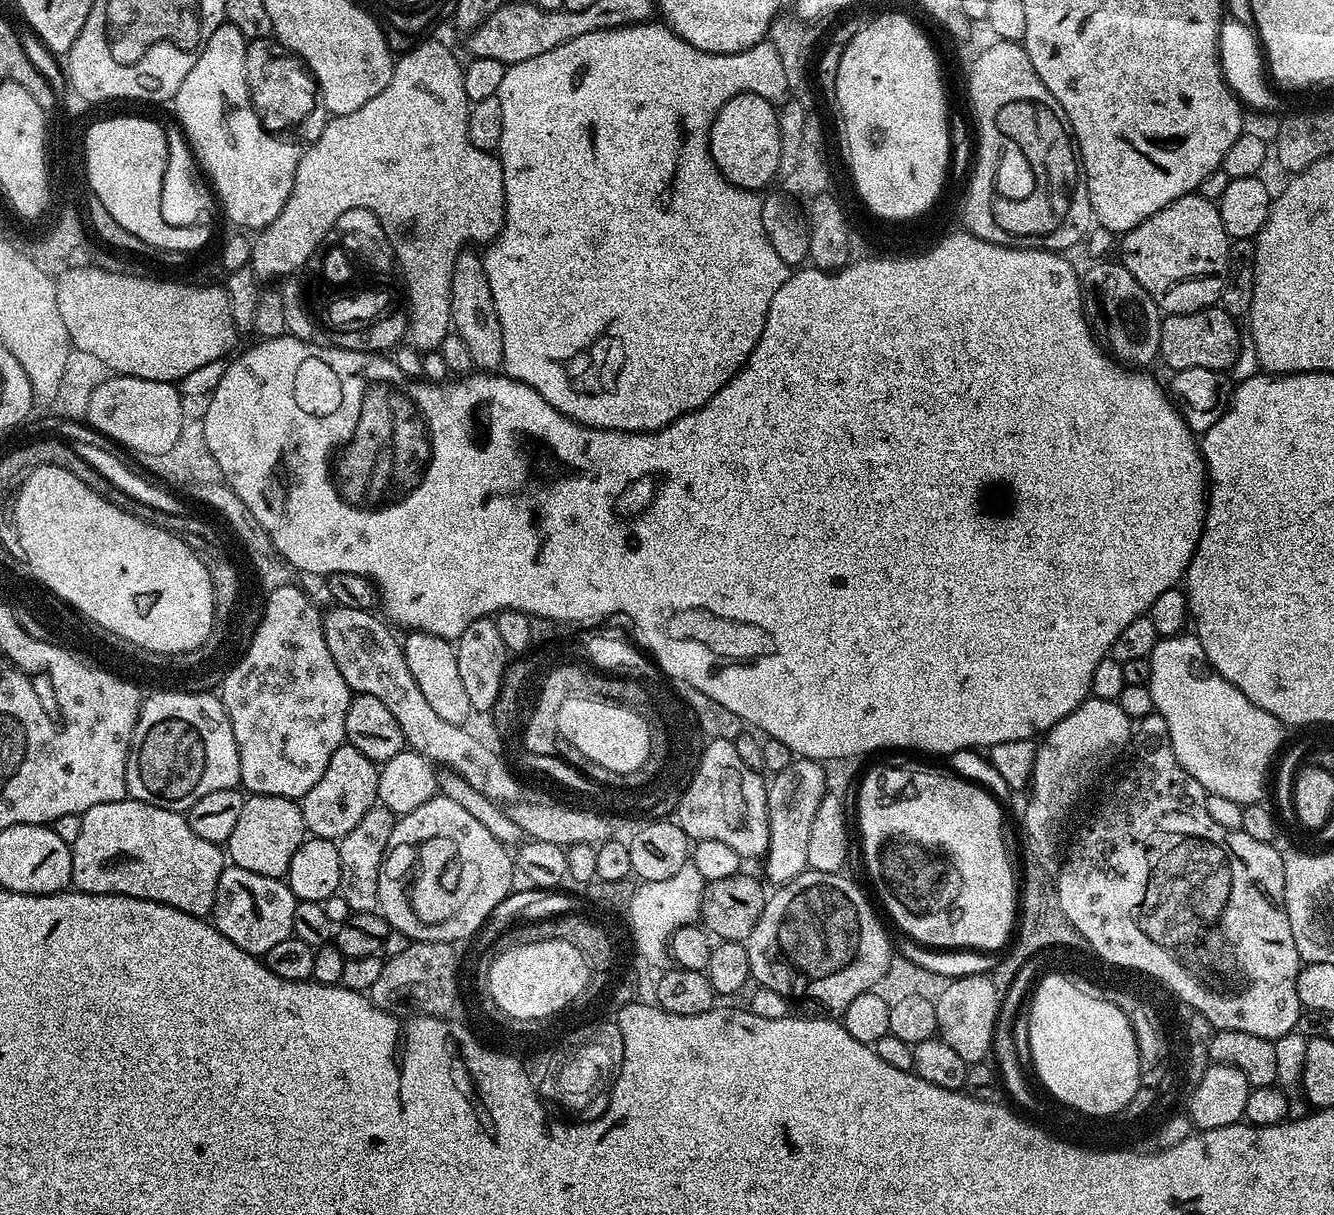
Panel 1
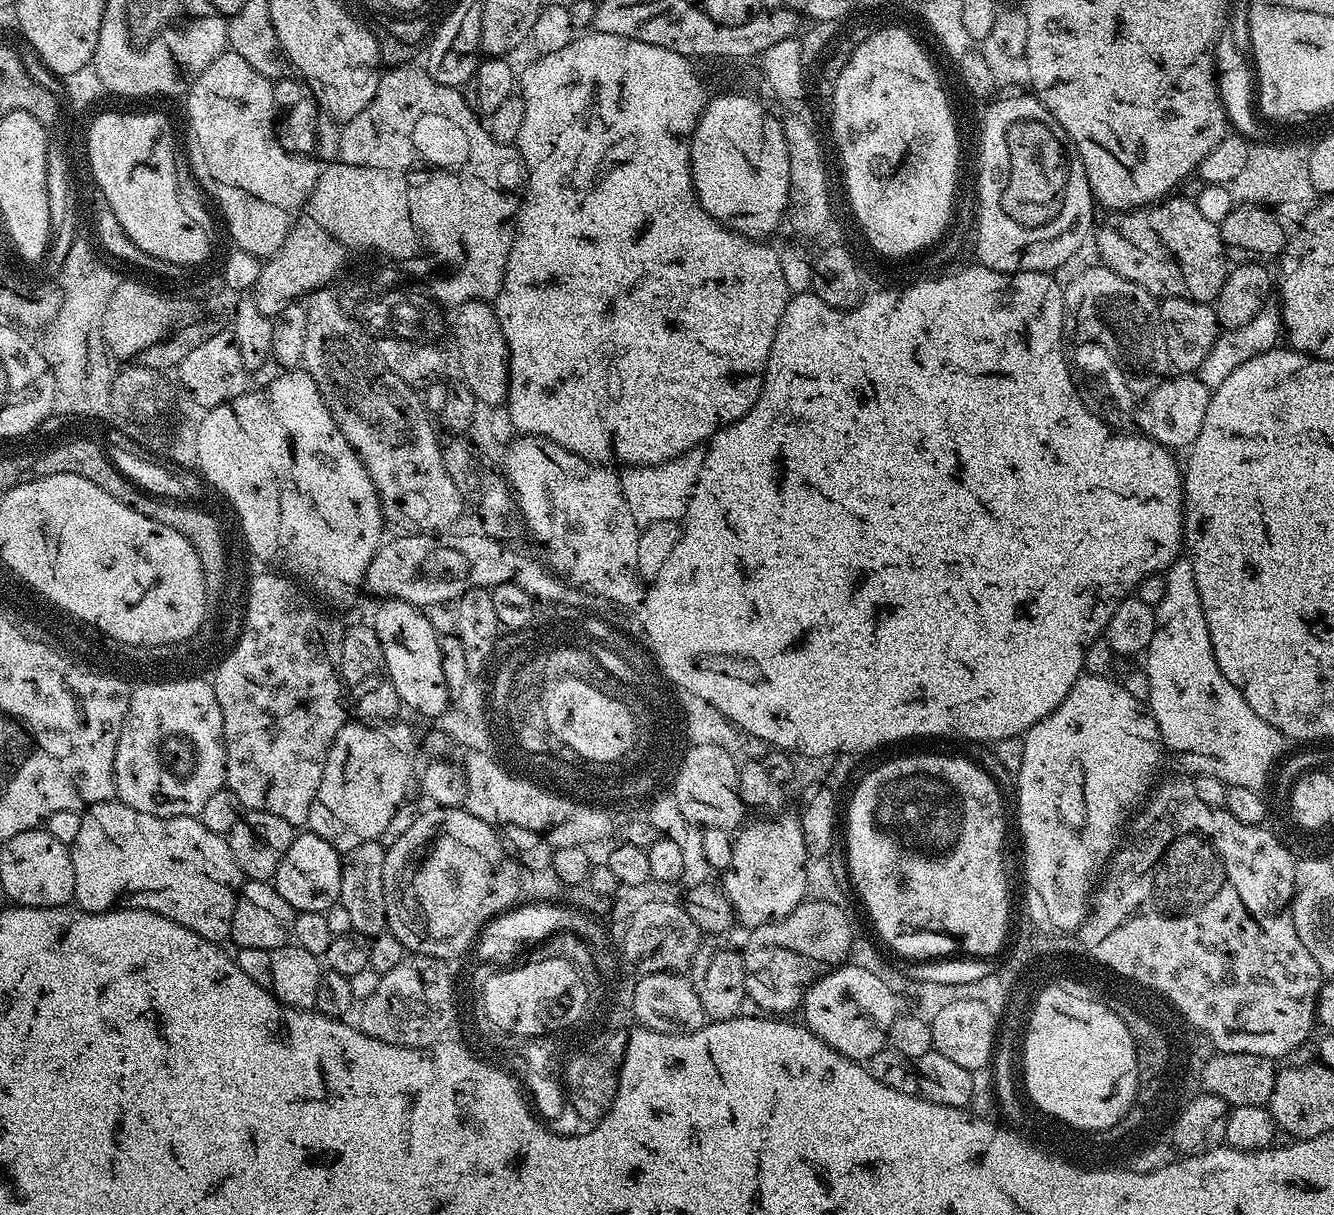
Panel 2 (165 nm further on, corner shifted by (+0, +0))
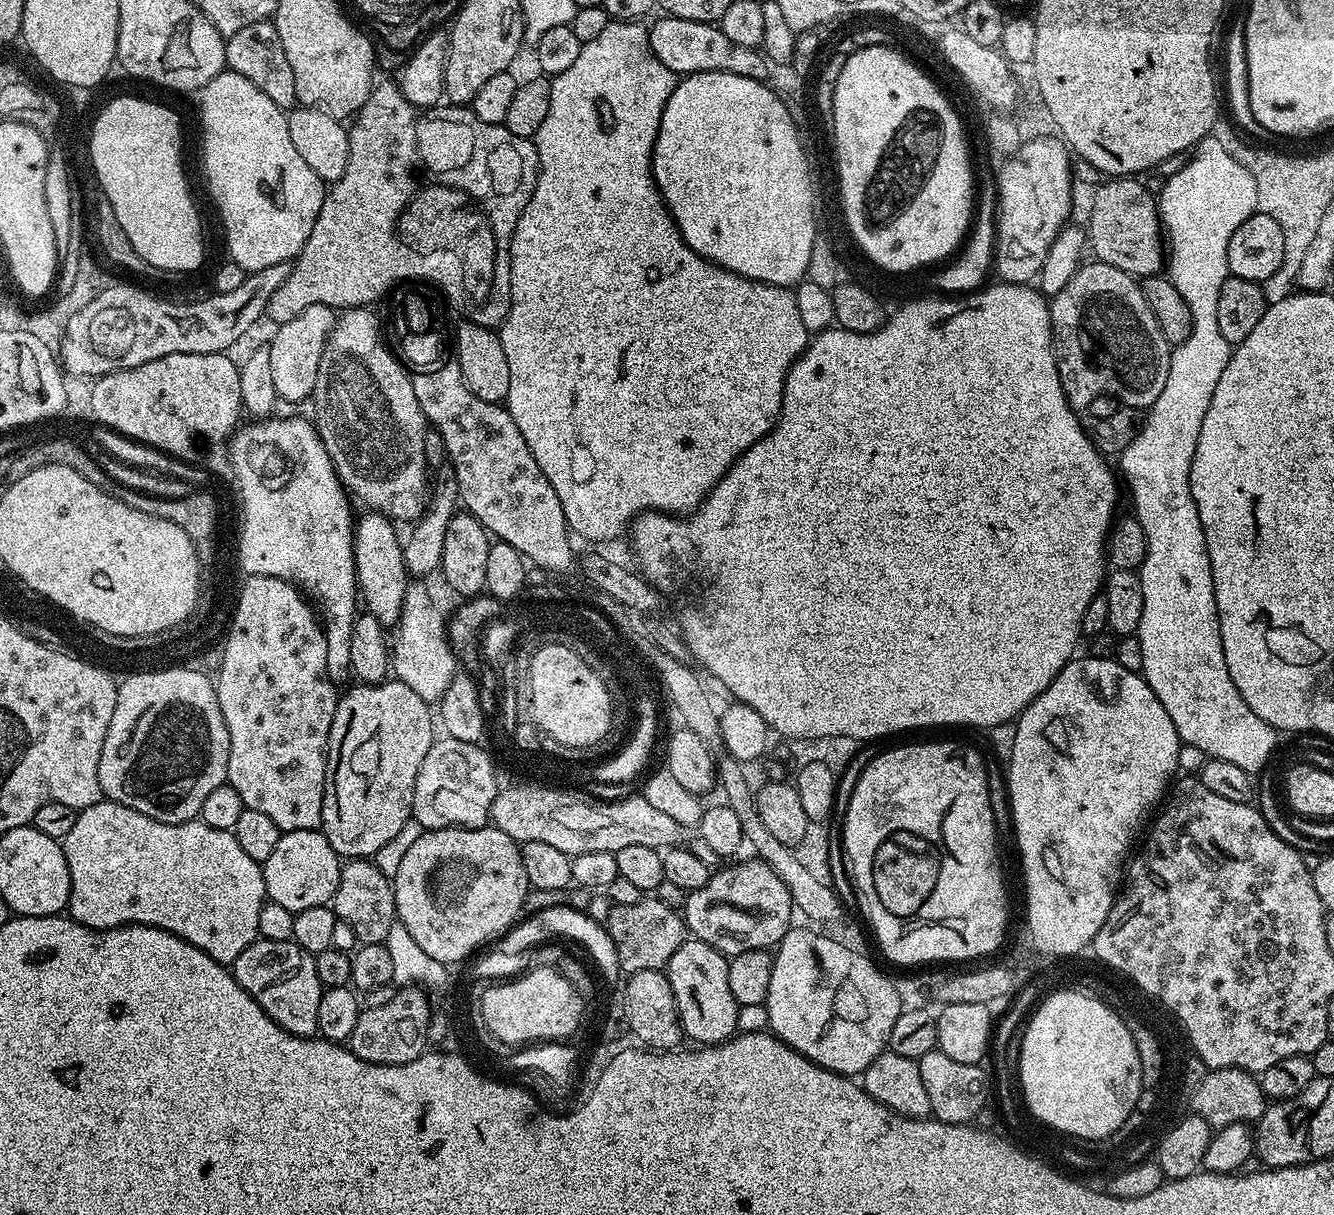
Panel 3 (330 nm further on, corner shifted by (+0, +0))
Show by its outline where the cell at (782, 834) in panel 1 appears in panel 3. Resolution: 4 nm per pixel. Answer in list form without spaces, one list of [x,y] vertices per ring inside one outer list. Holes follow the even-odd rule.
[[[768,863],[756,864],[740,864],[725,872],[713,871],[706,886],[687,893],[684,902],[682,915],[689,933],[729,958],[779,945],[793,923],[792,892],[786,882]]]

